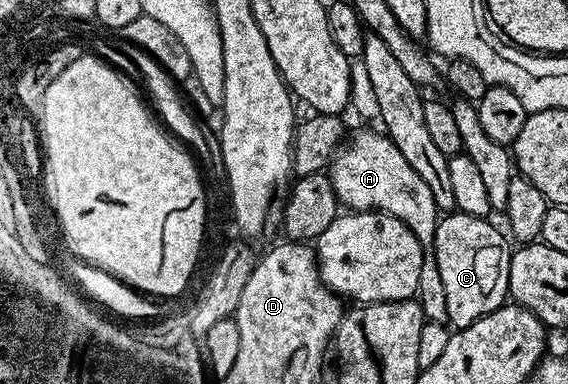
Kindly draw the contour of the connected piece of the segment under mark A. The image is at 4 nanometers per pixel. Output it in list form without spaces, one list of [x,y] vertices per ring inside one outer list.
[[[358,130],[354,135],[345,139],[344,145],[334,154],[328,166],[330,186],[334,190],[334,197],[347,211],[376,210],[379,214],[396,216],[416,236],[416,240],[423,251],[430,252],[434,249],[434,233],[438,227],[440,211],[436,200],[432,200],[432,192],[420,176],[416,176],[416,168],[404,160],[400,148],[385,133],[377,134],[374,130]]]

